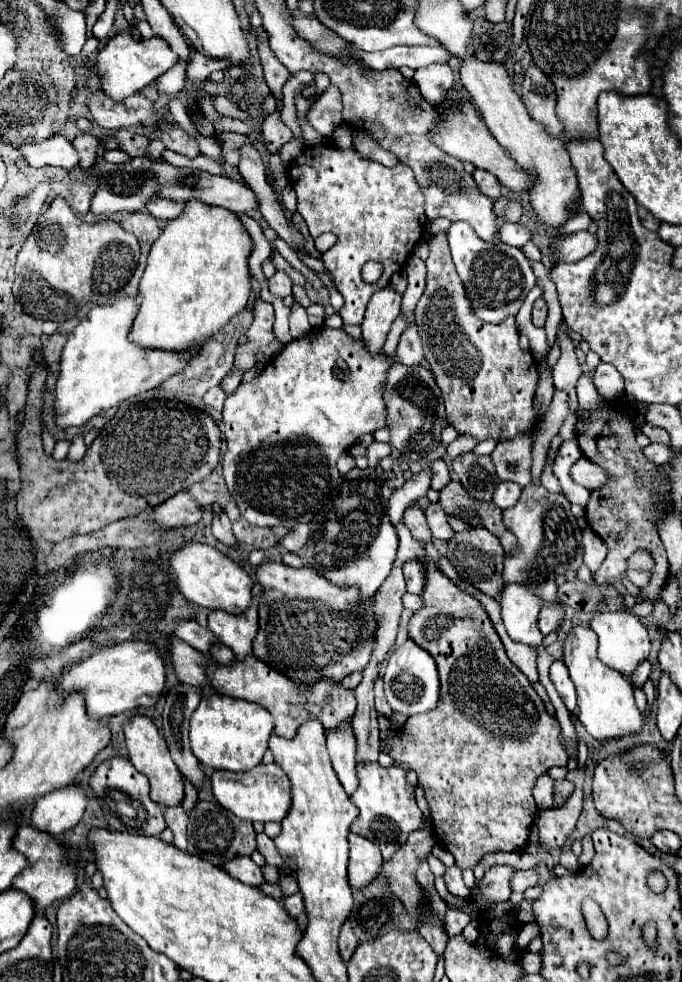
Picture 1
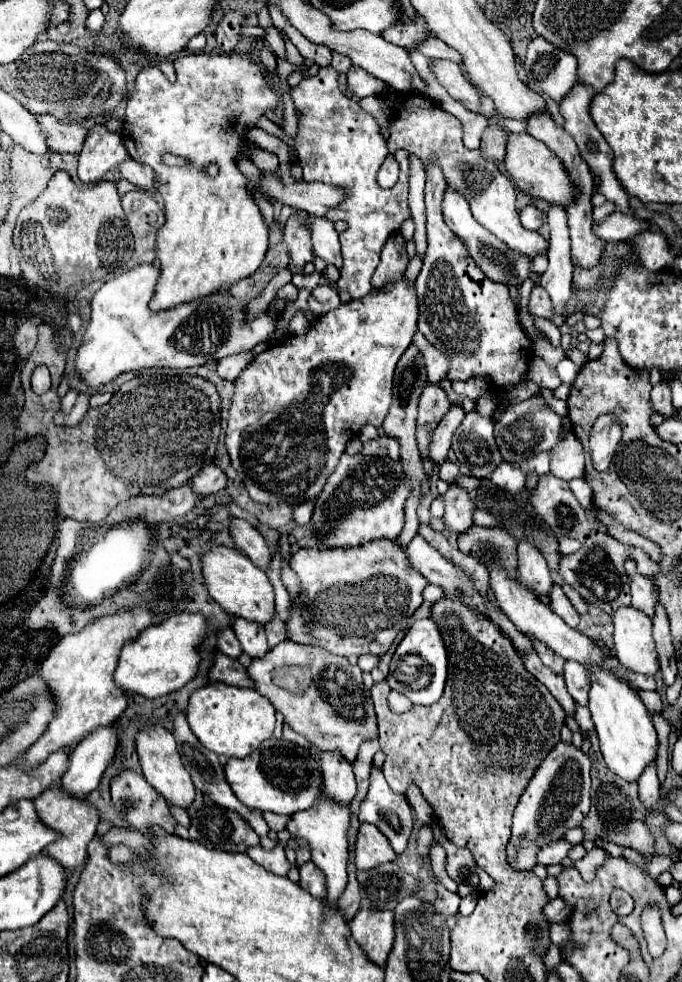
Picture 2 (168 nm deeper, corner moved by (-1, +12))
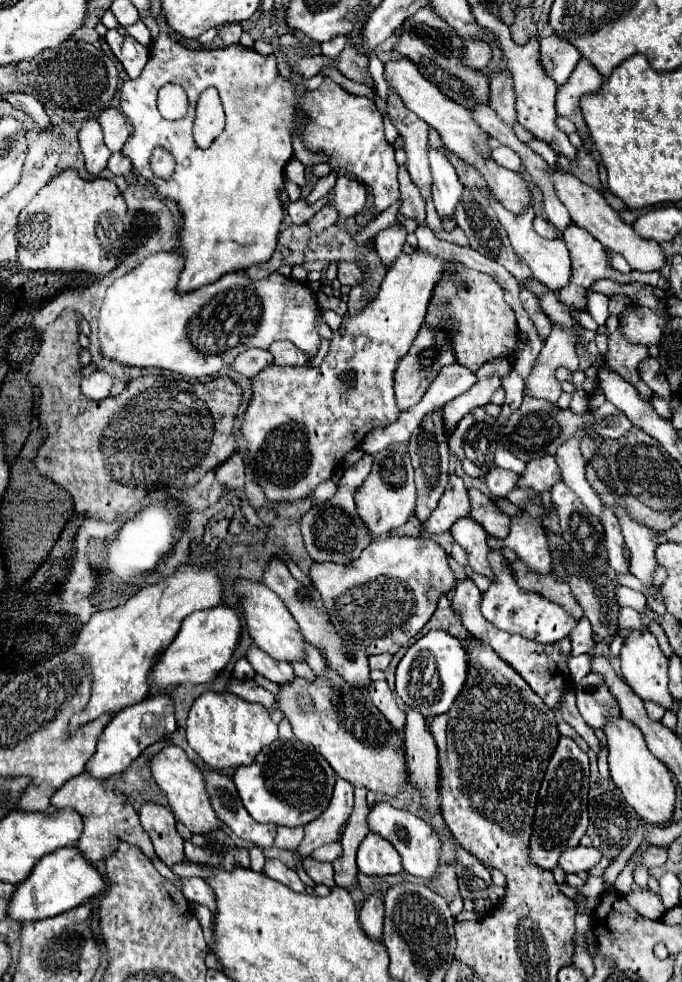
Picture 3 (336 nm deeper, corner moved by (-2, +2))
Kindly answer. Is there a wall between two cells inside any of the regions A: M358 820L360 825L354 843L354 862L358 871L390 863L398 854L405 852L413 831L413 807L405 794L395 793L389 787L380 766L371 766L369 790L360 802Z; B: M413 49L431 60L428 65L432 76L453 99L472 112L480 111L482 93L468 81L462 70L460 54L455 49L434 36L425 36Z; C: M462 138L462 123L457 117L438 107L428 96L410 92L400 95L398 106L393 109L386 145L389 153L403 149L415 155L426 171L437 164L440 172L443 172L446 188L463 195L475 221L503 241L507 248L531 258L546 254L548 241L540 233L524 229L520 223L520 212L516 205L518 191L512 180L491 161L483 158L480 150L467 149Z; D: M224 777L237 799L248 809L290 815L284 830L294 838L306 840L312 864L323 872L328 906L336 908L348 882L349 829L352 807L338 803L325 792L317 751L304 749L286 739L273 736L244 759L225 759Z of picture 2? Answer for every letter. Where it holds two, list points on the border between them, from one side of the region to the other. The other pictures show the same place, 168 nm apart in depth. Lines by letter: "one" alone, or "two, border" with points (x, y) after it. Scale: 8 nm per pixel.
A: two, border (360, 823), (370, 822), (386, 838), (397, 854)
B: two, border (431, 60), (434, 58), (447, 58), (460, 65)
C: one
D: two, border (322, 782), (311, 806), (297, 810), (290, 815)

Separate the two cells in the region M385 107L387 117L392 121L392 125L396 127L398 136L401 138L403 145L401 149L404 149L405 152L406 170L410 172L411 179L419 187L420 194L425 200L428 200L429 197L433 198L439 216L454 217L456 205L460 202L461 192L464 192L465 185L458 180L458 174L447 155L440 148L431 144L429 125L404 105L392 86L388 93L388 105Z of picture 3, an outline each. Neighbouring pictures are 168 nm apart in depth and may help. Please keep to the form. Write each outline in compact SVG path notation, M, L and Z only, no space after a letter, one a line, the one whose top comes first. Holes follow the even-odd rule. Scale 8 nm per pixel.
M392 86L388 93L388 105L385 107L387 117L392 121L401 138L406 170L410 172L411 179L419 187L422 197L428 200L432 193L427 151L427 144L430 141L429 125L404 105Z
M429 143L427 144L428 159L429 159L429 172L432 178L432 193L431 197L434 200L434 206L439 216L453 216L456 210L456 205L460 202L461 192L464 192L462 182L458 180L458 174L452 163L450 163L447 155L440 149Z

